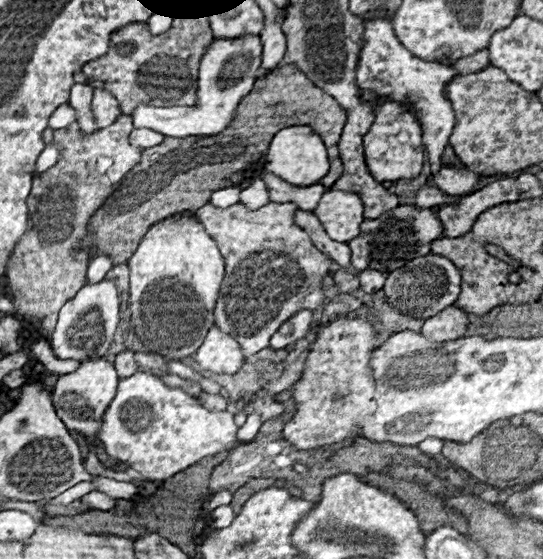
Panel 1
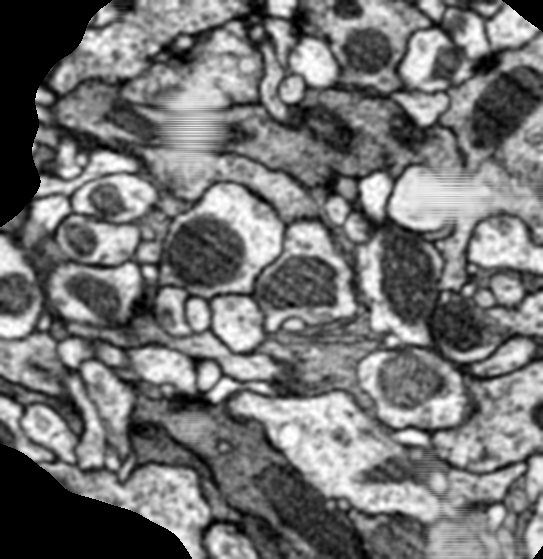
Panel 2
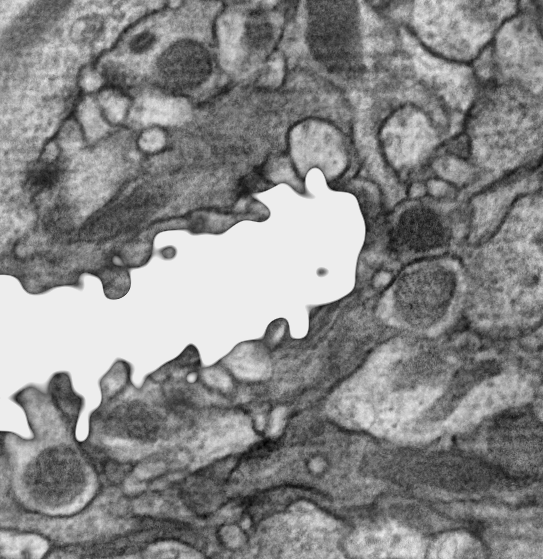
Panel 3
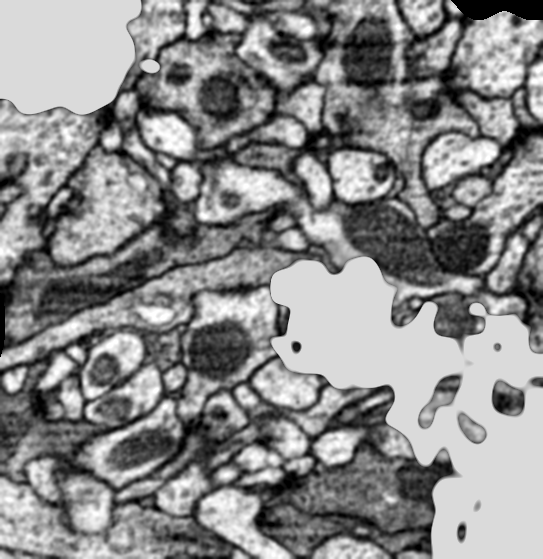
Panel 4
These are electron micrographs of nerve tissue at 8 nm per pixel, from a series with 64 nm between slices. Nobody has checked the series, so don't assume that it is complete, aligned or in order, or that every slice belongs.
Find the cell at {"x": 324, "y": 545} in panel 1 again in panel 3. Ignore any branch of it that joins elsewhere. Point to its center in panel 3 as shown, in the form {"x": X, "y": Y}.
{"x": 371, "y": 537}

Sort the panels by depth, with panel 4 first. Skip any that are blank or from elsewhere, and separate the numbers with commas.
4, 2, 3, 1

